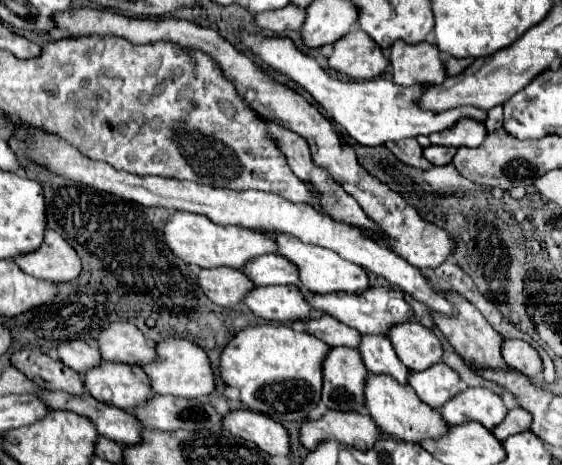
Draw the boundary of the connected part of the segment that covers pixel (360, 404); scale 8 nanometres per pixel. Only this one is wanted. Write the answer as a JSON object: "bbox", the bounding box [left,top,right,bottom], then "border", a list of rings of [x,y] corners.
{"bbox":[322,348,368,412],"border":[[[332,348],[322,362],[322,402],[332,410],[366,412],[366,376],[368,370],[356,348]]]}

